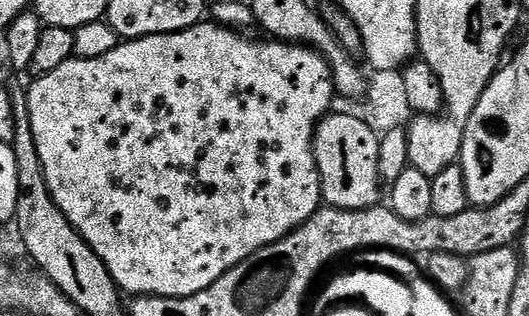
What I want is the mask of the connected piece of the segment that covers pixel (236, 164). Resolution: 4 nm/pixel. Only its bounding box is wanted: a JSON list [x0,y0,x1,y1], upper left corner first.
[26,20,336,298]

